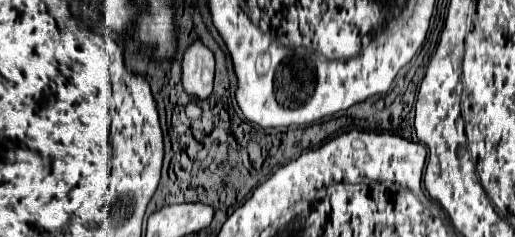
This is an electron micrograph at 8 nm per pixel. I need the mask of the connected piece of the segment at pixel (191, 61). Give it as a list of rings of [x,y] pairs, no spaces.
[[[194,42],[182,56],[182,84],[184,90],[204,100],[212,94],[214,82],[214,54],[202,44]]]

